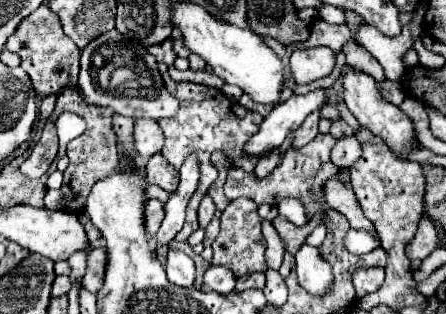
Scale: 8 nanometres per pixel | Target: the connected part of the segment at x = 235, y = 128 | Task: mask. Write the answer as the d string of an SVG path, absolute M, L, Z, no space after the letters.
M160 64L158 68L160 68L160 74L162 74L164 82L166 82L168 92L172 92L172 94L176 94L176 98L180 98L178 114L174 118L170 118L170 120L160 120L158 122L162 132L164 132L164 136L166 136L162 156L178 170L188 154L192 154L192 152L200 154L200 174L202 174L200 184L198 184L196 192L194 192L187 205L184 228L174 238L174 240L186 240L194 230L198 230L198 218L196 218L198 204L206 196L210 184L216 180L216 168L210 164L210 154L214 150L224 150L226 156L232 158L235 167L244 168L246 172L252 172L260 158L244 156L243 147L250 140L250 136L256 134L256 128L260 126L260 120L264 120L264 118L260 114L256 114L256 112L240 108L240 104L236 100L232 100L232 98L226 98L222 94L222 90L208 88L204 84L194 84L194 82L176 82L176 80L170 78L166 64Z

